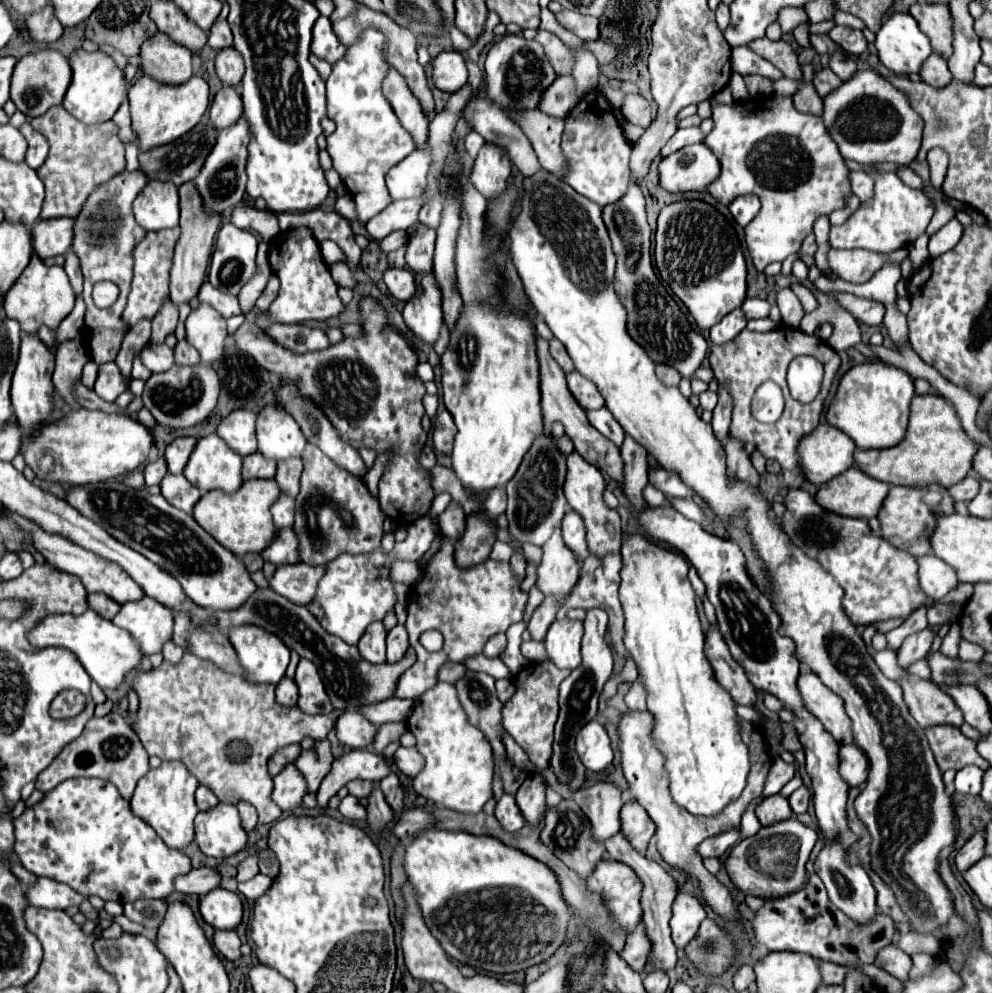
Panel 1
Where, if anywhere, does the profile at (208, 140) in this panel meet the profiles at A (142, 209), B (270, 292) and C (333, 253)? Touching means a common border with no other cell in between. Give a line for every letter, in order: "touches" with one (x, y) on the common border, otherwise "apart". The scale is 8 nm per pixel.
A: touches (164, 180)
B: apart
C: apart

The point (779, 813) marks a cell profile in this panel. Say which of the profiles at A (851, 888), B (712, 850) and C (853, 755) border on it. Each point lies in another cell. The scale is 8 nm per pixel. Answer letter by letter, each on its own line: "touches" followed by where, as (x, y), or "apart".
A: apart
B: apart
C: apart

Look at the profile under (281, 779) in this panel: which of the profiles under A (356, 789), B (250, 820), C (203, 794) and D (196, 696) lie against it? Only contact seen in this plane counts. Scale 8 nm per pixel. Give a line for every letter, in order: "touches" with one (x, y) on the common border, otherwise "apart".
A: apart
B: apart
C: apart
D: touches (271, 797)

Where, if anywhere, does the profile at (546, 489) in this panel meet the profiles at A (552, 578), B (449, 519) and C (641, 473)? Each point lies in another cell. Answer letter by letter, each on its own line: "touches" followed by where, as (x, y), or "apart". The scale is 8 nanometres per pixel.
A: touches (550, 536)
B: apart
C: apart

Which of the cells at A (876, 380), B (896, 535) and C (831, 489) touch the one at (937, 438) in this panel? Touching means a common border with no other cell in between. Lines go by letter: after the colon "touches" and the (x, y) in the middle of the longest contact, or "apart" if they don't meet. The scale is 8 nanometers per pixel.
A: touches (900, 440)
B: touches (921, 487)
C: touches (871, 476)

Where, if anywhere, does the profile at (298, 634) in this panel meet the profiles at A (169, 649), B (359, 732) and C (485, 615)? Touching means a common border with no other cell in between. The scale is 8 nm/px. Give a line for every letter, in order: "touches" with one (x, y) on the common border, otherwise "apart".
A: apart
B: touches (350, 709)
C: touches (407, 669)

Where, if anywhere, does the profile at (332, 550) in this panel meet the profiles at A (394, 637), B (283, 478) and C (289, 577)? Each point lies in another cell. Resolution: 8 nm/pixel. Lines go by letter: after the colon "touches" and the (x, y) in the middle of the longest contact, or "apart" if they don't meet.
A: apart
B: touches (300, 476)
C: touches (313, 564)

